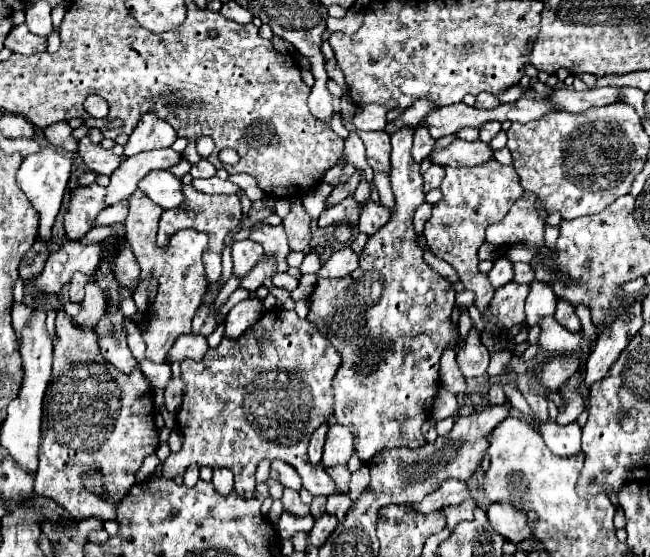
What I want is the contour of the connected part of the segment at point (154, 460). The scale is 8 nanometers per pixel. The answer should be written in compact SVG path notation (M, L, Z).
M149 456L145 462L143 462L143 466L141 466L141 472L137 472L137 482L143 482L143 480L147 480L153 472L155 472L155 466L159 464L159 458L157 456Z

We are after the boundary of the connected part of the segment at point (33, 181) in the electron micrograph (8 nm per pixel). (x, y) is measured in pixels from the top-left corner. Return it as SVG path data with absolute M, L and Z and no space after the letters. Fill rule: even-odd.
M47 146L47 148L41 148L37 154L27 156L23 160L21 168L17 170L17 184L21 186L21 190L25 192L25 196L31 200L31 204L37 208L37 212L41 216L41 220L39 220L39 238L41 240L51 240L51 226L59 212L71 168L73 168L73 158L65 156L65 152L59 150L57 146Z

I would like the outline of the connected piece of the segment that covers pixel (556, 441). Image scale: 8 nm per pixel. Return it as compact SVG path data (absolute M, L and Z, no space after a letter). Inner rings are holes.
M557 422L541 424L541 436L549 450L557 456L571 456L581 452L581 426L577 422L559 426Z

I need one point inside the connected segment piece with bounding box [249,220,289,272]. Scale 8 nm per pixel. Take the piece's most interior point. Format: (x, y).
(274, 239)

